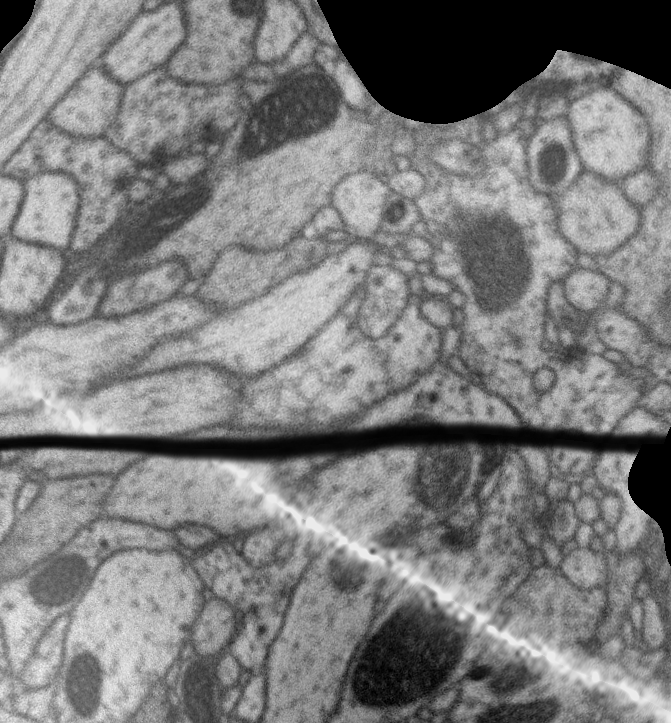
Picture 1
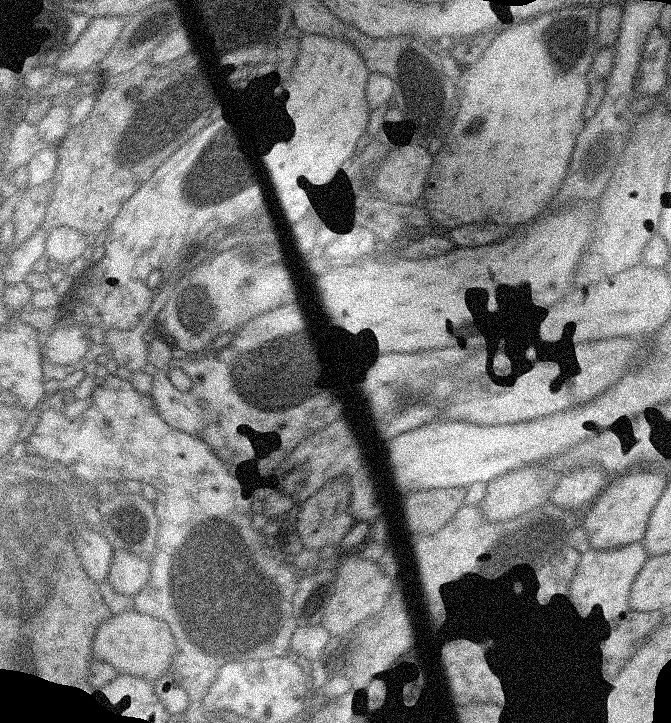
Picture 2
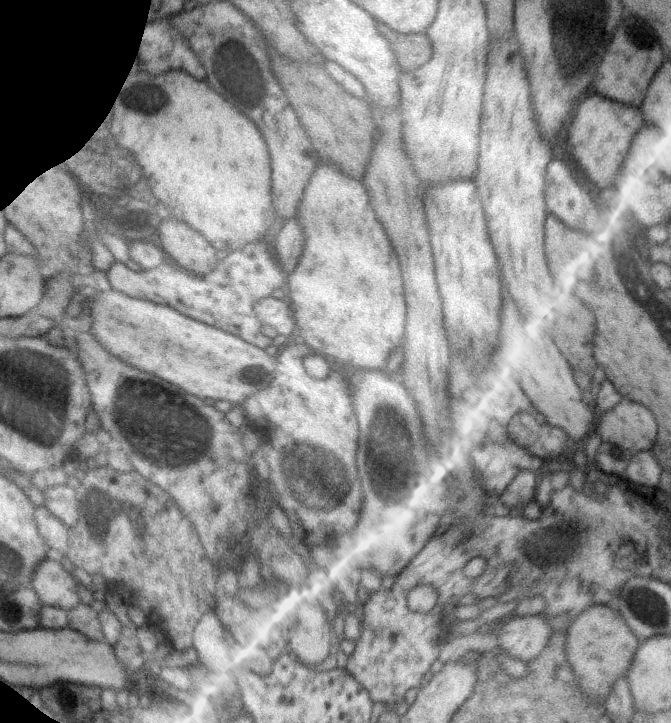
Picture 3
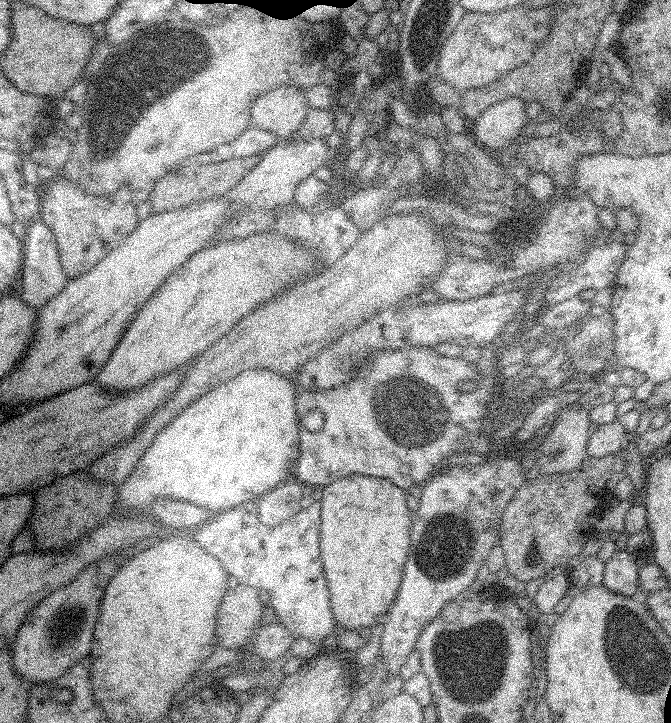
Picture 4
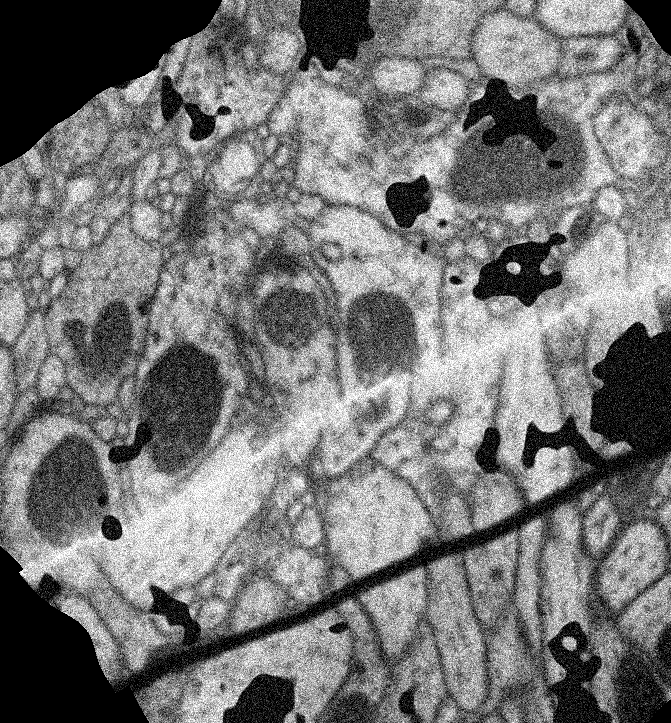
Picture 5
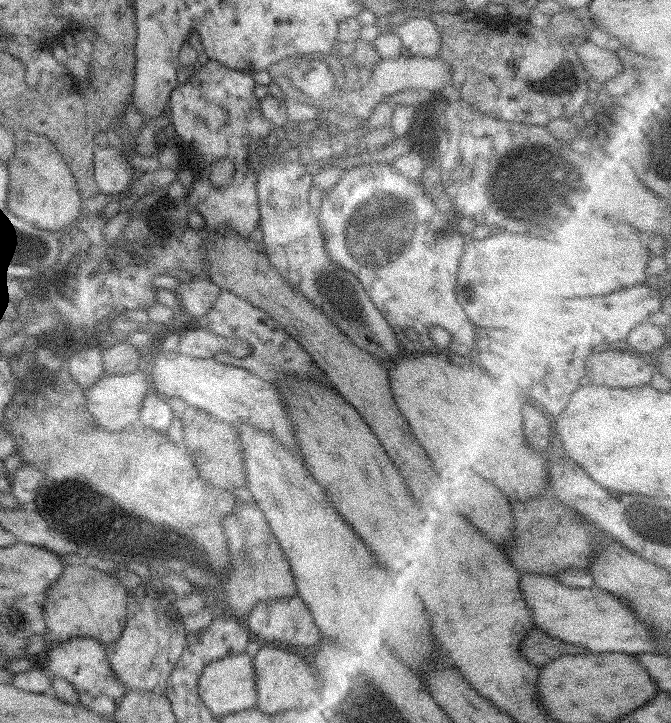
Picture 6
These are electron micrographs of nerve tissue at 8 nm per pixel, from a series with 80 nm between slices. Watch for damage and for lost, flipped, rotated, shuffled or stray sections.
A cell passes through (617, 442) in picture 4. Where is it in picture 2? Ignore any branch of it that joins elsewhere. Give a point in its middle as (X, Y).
(63, 246)

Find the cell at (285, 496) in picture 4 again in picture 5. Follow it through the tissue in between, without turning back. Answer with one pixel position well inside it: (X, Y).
(309, 531)

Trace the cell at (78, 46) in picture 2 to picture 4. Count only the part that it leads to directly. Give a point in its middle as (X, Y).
(620, 573)

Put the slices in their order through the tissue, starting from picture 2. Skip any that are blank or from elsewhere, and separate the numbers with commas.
2, 5, 1, 3, 6, 4

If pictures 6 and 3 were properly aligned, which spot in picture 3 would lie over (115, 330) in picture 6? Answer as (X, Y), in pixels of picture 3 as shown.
(603, 486)

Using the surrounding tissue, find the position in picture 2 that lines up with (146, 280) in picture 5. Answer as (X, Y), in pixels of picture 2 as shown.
(112, 208)

